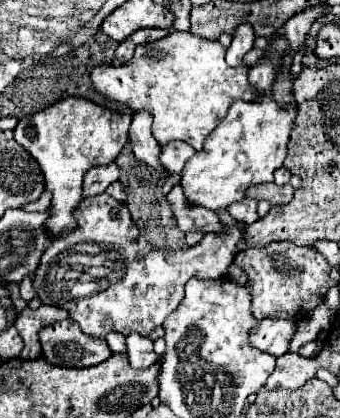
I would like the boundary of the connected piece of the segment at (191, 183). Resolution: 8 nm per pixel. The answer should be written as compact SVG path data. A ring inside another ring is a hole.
M285 38L269 40L267 54L249 72L249 82L263 94L263 100L233 102L223 122L219 122L219 126L207 136L203 150L187 160L187 166L181 172L181 186L189 206L203 206L213 212L227 210L227 206L245 198L247 188L263 182L273 182L273 172L283 166L297 108L279 108L271 96L271 84L275 80L285 50Z

